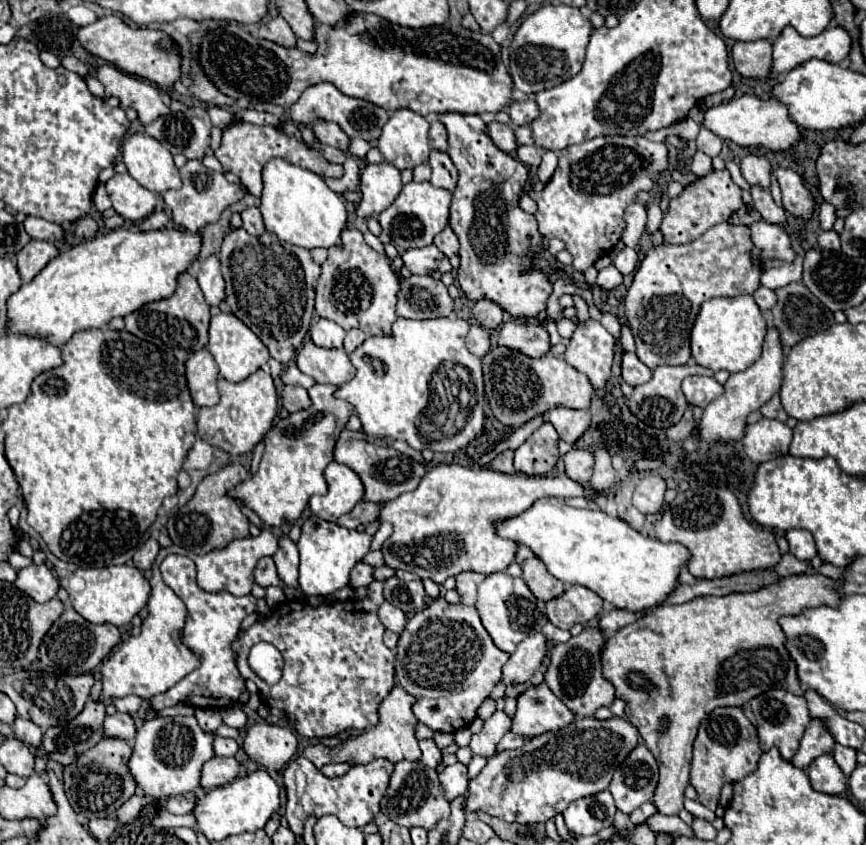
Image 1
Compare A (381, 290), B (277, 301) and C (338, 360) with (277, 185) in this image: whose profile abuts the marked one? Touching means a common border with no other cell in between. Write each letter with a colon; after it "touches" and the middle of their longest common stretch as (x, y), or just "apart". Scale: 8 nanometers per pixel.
A: touches (340, 239)
B: touches (287, 241)
C: apart

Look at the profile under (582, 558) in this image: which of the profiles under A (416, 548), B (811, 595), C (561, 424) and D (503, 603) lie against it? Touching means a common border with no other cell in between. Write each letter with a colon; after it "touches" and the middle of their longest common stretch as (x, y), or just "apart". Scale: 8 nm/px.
A: touches (521, 513)
B: touches (654, 607)
C: apart
D: apart

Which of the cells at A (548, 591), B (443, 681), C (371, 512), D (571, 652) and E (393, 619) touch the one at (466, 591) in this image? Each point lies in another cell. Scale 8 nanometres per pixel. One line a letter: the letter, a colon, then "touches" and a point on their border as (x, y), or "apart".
A: apart
B: touches (466, 603)
C: apart
D: apart
E: apart

